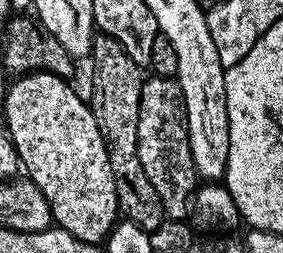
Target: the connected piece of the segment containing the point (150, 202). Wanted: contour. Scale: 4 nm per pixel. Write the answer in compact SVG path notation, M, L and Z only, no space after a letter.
M102 33L94 36L90 58L95 59L95 92L89 95L89 106L95 114L97 129L101 129L101 137L109 153L119 206L130 222L136 223L142 231L153 232L165 222L165 216L157 189L153 189L149 177L145 177L145 169L141 169L141 153L137 153L137 121L144 72L133 61L133 57L121 49L116 39Z

